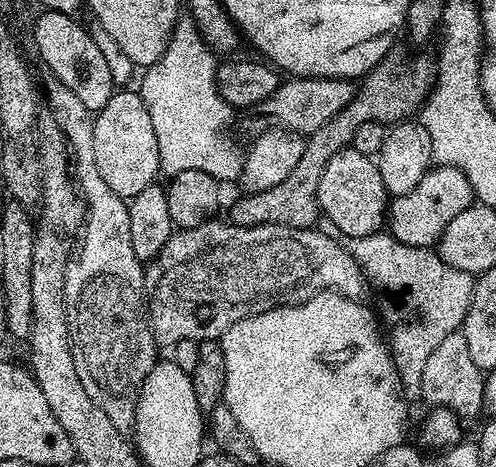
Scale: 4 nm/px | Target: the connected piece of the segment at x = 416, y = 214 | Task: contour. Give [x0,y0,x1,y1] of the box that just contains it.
[387,164,474,247]

